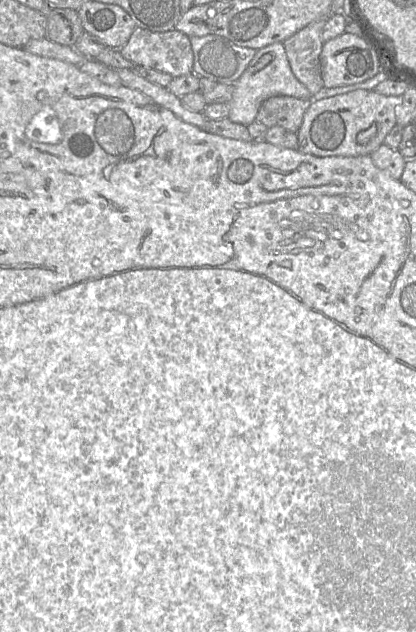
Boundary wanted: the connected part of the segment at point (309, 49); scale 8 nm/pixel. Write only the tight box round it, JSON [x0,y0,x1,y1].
[283,17,329,95]

